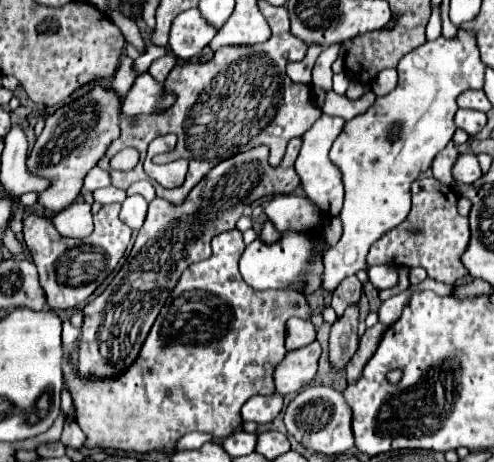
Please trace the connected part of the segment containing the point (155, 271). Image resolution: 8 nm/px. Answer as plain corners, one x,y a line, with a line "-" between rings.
293,138
286,148
285,160
277,168
271,168
267,164
269,152
267,152
265,146
253,148
249,152
243,152
243,154
237,154
229,160
219,162
213,170
209,170
209,174
205,176
205,184
199,182
189,192
189,198
185,200
185,204
173,206
173,204
165,202
163,198
155,198
149,204
147,220
137,234
137,240
133,244
131,254
127,256
127,262
121,266
121,270
117,272
113,282
105,288
105,292
99,294
93,302
89,302
83,308
85,322
83,322
83,334
81,334
81,344
79,344
79,374
81,374
81,378
85,378
85,380
117,378
137,360
139,350
141,350
141,346
143,346
161,306
165,304
167,296
175,288
183,270
191,262
199,262
199,260
209,258
211,238
221,234
221,232
227,232
227,230
235,228
235,222
243,214
243,204
253,204
255,200
263,198
263,196
269,196
269,194
271,196
273,194
275,196
291,194
299,186
299,176
297,176
293,164
295,164
295,158
297,158
300,148
301,138

